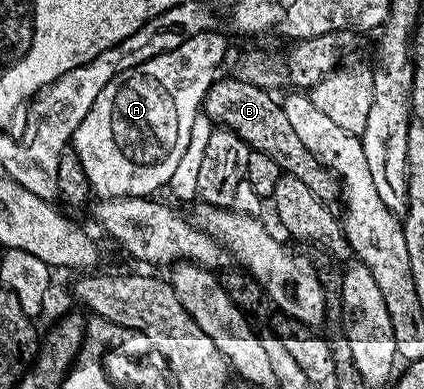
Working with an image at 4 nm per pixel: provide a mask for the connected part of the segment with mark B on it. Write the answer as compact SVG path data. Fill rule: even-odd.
M230 77L231 79L216 78L210 89L205 93L201 111L212 124L225 130L231 130L248 144L252 151L263 151L273 161L277 161L280 172L297 177L297 181L305 181L309 185L313 197L328 205L340 202L341 188L330 171L317 161L305 145L301 145L301 137L289 125L289 117L285 117L282 102L274 99L272 92L265 87L253 85L248 79Z

